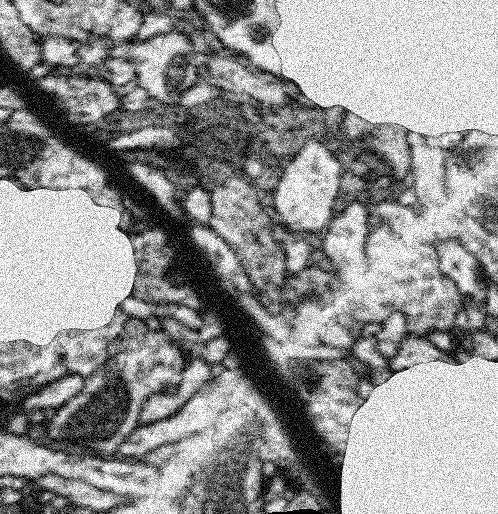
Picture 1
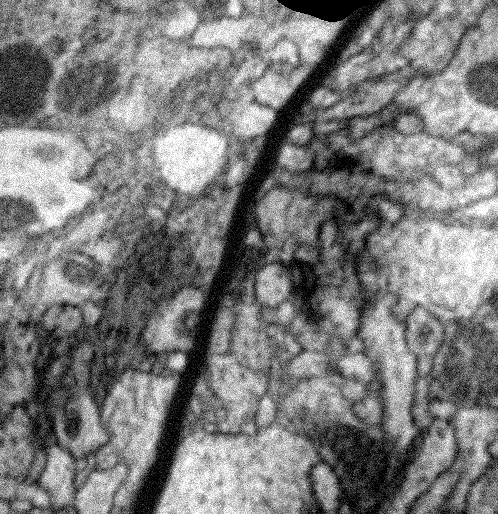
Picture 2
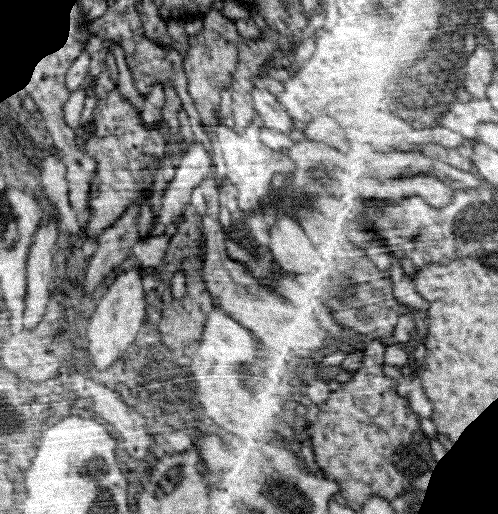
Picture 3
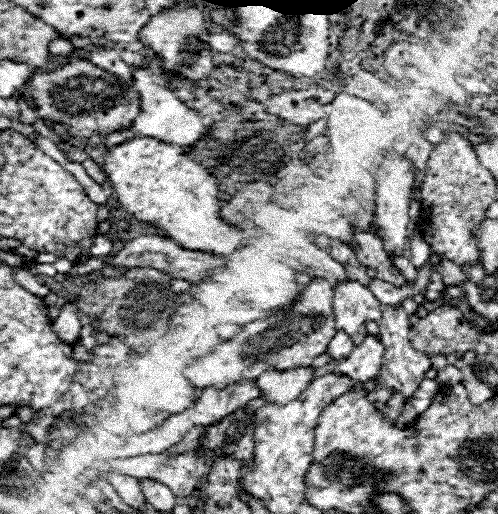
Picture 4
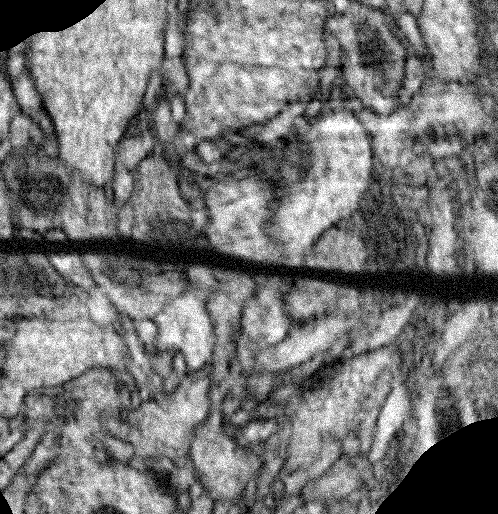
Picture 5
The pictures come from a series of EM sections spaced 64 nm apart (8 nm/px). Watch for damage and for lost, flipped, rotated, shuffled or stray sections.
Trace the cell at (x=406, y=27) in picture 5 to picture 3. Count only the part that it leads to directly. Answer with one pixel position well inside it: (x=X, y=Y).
(x=174, y=495)

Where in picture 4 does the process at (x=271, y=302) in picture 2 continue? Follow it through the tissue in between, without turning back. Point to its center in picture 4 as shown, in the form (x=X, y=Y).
(x=269, y=278)

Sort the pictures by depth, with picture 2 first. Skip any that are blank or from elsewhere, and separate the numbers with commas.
2, 1, 3, 5, 4

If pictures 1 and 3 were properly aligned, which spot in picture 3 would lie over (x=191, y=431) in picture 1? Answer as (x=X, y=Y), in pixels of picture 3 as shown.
(x=425, y=156)

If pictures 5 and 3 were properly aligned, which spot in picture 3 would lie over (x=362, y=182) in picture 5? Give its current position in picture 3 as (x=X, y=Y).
(x=201, y=392)

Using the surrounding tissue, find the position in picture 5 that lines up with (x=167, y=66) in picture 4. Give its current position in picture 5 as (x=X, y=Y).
(x=435, y=120)

